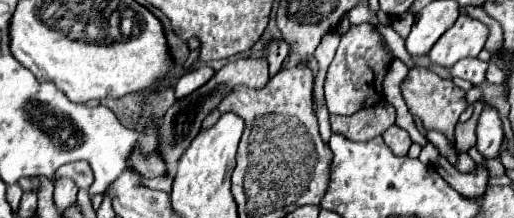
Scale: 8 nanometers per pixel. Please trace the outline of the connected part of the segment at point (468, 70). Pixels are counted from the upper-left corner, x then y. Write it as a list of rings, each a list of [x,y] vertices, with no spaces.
[[[463,58],[463,62],[457,62],[451,68],[451,74],[463,80],[469,80],[473,86],[479,86],[485,80],[487,74],[487,62],[479,60],[479,58]]]

